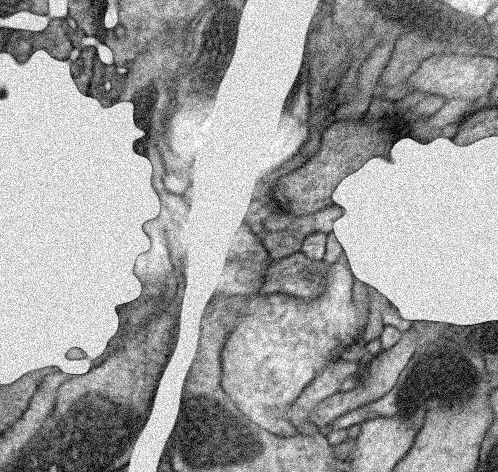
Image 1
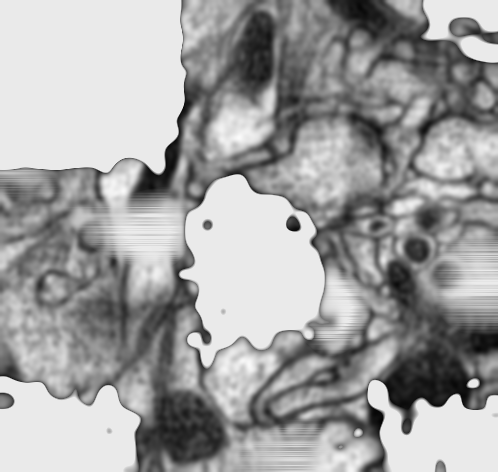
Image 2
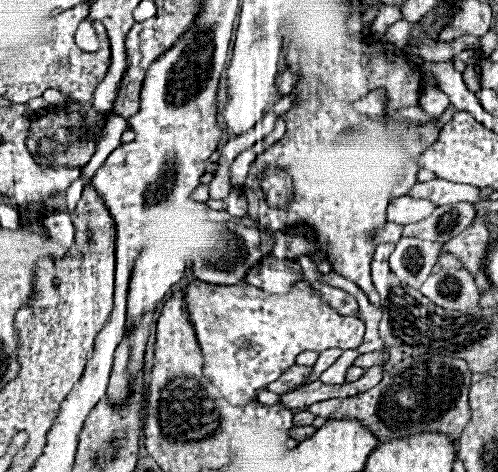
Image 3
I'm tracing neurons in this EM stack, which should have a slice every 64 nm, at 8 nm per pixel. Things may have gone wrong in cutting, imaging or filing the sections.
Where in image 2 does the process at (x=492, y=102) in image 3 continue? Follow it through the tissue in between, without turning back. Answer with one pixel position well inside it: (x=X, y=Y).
(x=482, y=96)

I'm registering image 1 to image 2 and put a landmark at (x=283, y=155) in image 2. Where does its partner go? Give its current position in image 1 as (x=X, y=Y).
(x=313, y=158)

